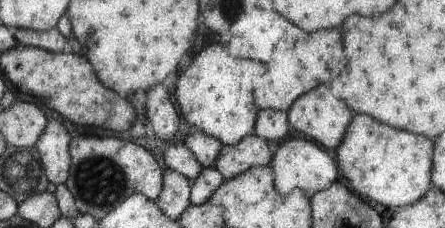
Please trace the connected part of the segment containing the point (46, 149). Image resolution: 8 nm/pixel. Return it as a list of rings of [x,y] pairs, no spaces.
[[[51,119],[45,133],[41,135],[41,139],[35,146],[38,154],[41,155],[45,174],[49,176],[50,183],[57,186],[65,185],[70,176],[72,166],[70,142],[72,142],[72,137],[62,122]]]

